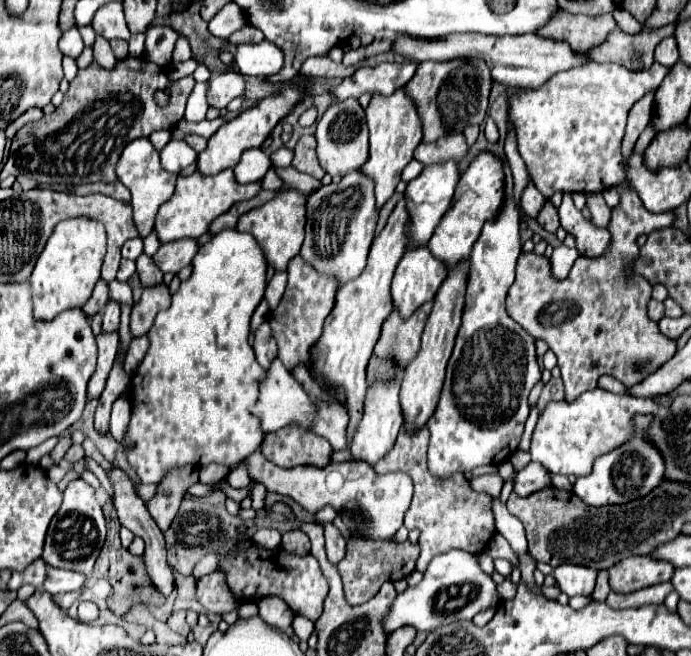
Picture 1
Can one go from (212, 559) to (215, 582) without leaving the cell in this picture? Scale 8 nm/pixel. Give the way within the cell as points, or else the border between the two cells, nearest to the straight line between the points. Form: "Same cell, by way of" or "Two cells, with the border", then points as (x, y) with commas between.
Two cells, with the border (196, 581), (199, 581), (203, 576), (206, 576), (207, 574), (211, 574), (211, 572), (216, 571)

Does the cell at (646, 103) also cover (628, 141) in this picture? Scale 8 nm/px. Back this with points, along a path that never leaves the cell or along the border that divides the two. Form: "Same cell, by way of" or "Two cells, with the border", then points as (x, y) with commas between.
Same cell, by way of (633, 122)

